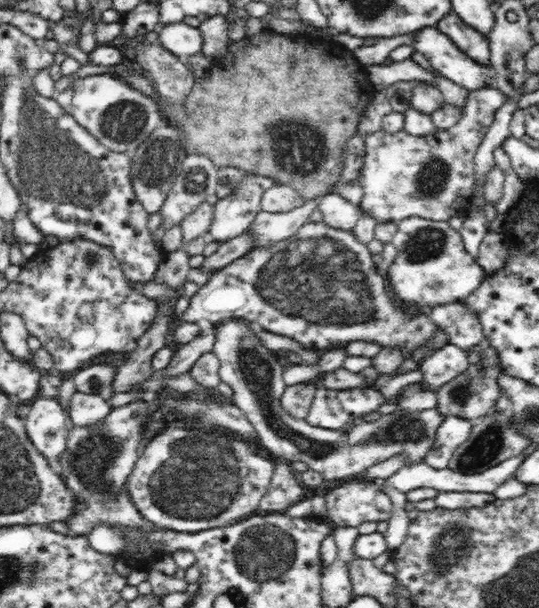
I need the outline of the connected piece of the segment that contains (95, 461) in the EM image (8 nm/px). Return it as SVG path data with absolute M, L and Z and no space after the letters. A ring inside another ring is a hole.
M136 401L136 403L130 403L126 407L113 408L106 419L94 423L94 425L78 425L73 427L71 423L68 427L68 435L66 435L66 451L58 455L58 470L60 478L62 479L63 487L66 487L67 491L73 495L73 512L64 521L73 531L76 536L89 536L90 533L95 531L95 528L100 528L102 524L110 524L111 528L119 528L122 533L126 533L127 540L121 547L121 551L124 554L118 554L113 556L114 560L124 559L128 565L131 565L133 569L147 569L152 568L152 565L165 555L164 548L158 540L149 539L134 539L134 534L140 534L146 532L146 534L152 534L157 531L157 526L152 521L148 521L143 517L140 510L130 497L128 490L129 475L134 469L135 463L138 461L140 443L142 443L142 431L144 431L144 425L148 421L148 403L146 401Z

